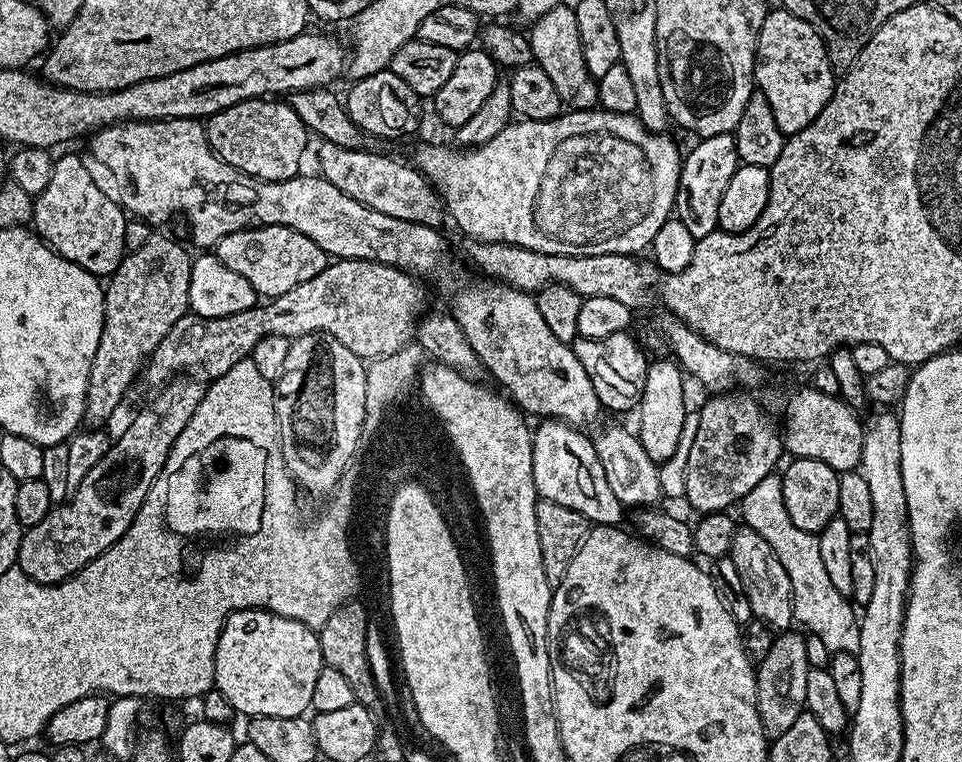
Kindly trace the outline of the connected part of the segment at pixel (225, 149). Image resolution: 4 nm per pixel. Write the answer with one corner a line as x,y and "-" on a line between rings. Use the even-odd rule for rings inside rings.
280,98
240,101
207,117
210,146
230,166
259,180
289,180
301,175
300,163
304,160
310,133
291,103
282,101

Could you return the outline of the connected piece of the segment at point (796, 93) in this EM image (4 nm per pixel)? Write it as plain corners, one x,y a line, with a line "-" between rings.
776,6
762,22
760,37
756,43
755,87
766,94
770,110
774,110
774,122
785,137
801,132
822,114
826,102
830,102
832,90
838,83
828,61
828,48
823,38
802,18
790,14
784,7

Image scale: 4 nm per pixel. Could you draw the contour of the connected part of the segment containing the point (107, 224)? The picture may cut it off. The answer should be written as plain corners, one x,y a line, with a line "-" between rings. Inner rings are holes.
64,156
55,161
50,182
40,196
35,197
31,227
37,236
61,256
82,266
97,278
107,278
124,261
124,221
126,213
96,185
92,172
76,156

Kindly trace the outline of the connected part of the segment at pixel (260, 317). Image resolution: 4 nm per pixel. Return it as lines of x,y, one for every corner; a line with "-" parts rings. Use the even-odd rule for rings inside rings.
336,260
329,264
332,264
329,268
328,265
321,267
318,275
294,286
294,290
286,290
286,294
273,296
267,302
242,310
238,314
213,320
195,314
178,318
178,322
174,322
174,326
166,330
166,338
158,342
158,346
147,361
149,382
156,384
155,386
163,385
179,373
176,372
179,368
185,368
188,371
185,373
188,374
205,372
208,378
226,374
226,370
230,370
230,366
234,366
239,360
249,359
254,346
258,346
258,342
262,342
262,338
266,338
272,332
289,338
307,332
328,332
334,338
338,338
342,346
350,346
350,350
354,350
354,354
358,354
365,362
394,354
413,339
417,321
425,311
424,288
420,285
423,283
417,277
411,272
402,272
389,264
379,264
376,260

